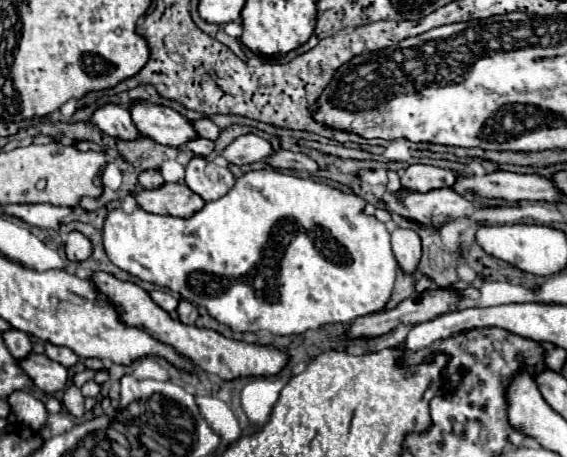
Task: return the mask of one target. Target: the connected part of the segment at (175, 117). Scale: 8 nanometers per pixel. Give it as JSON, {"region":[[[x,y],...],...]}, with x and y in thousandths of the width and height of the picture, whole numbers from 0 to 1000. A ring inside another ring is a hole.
{"region":[[[242,228],[231,236],[235,267],[242,280],[263,298],[266,306],[302,319],[302,324],[319,324],[333,306],[347,306],[351,293],[337,276],[330,258],[323,258],[316,245],[295,232],[277,232],[277,228]]]}

